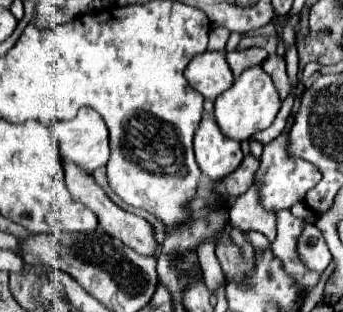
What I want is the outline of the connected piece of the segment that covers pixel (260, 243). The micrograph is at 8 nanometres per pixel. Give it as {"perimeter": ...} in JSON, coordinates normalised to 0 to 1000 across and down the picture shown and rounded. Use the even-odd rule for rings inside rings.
{"perimeter":[[[726,740],[726,747],[714,747],[714,753],[726,753],[726,766],[732,766],[732,785],[746,804],[770,804],[773,798],[787,795],[784,772],[764,747]]]}

